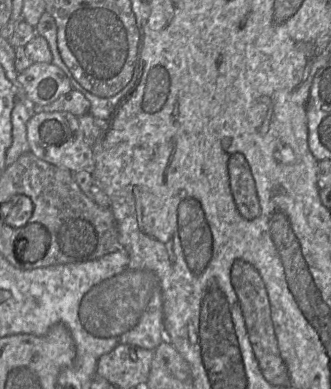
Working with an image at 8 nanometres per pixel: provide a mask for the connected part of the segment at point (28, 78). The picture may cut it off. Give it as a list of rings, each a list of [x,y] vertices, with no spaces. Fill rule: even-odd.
[[[34,62],[18,73],[17,80],[24,88],[26,99],[40,106],[51,104],[72,89],[70,79],[52,62]]]

